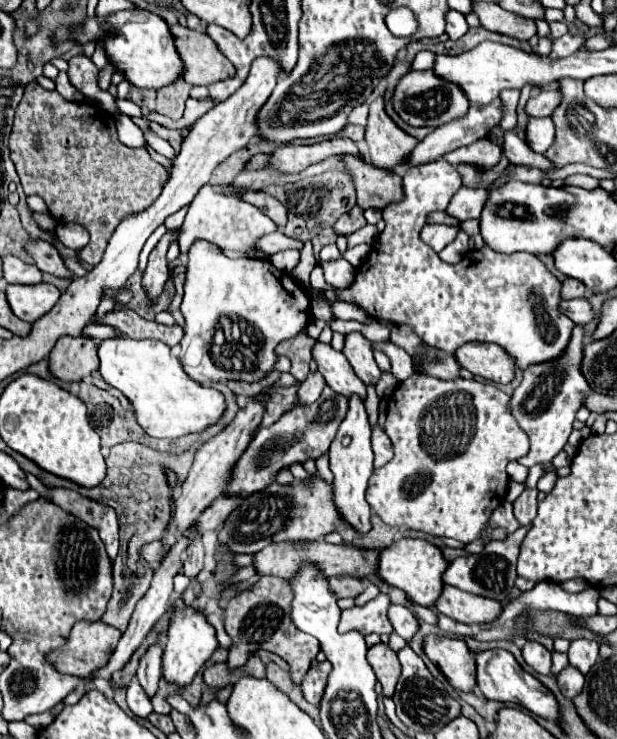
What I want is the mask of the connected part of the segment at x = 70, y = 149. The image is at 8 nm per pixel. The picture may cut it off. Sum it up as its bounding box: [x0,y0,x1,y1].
[9,81,169,265]

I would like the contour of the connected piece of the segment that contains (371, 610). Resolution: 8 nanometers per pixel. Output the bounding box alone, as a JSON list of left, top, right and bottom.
[339,595,393,635]

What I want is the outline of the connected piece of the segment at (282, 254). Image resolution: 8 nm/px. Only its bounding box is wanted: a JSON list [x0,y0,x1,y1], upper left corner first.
[271,251,299,271]

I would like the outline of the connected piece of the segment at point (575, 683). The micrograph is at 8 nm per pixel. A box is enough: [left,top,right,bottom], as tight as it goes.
[557,667,583,699]

